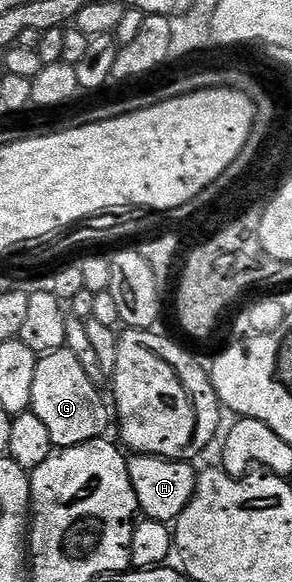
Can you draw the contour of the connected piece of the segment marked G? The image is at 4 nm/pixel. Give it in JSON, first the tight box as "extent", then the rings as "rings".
{"extent":[31,350,112,449],"rings":[[[70,350],[50,351],[41,356],[36,365],[36,378],[32,381],[31,408],[34,415],[44,421],[44,429],[48,429],[48,437],[52,437],[58,449],[103,438],[110,423],[112,427],[112,411],[107,396],[105,399],[98,392],[81,357]]]}

